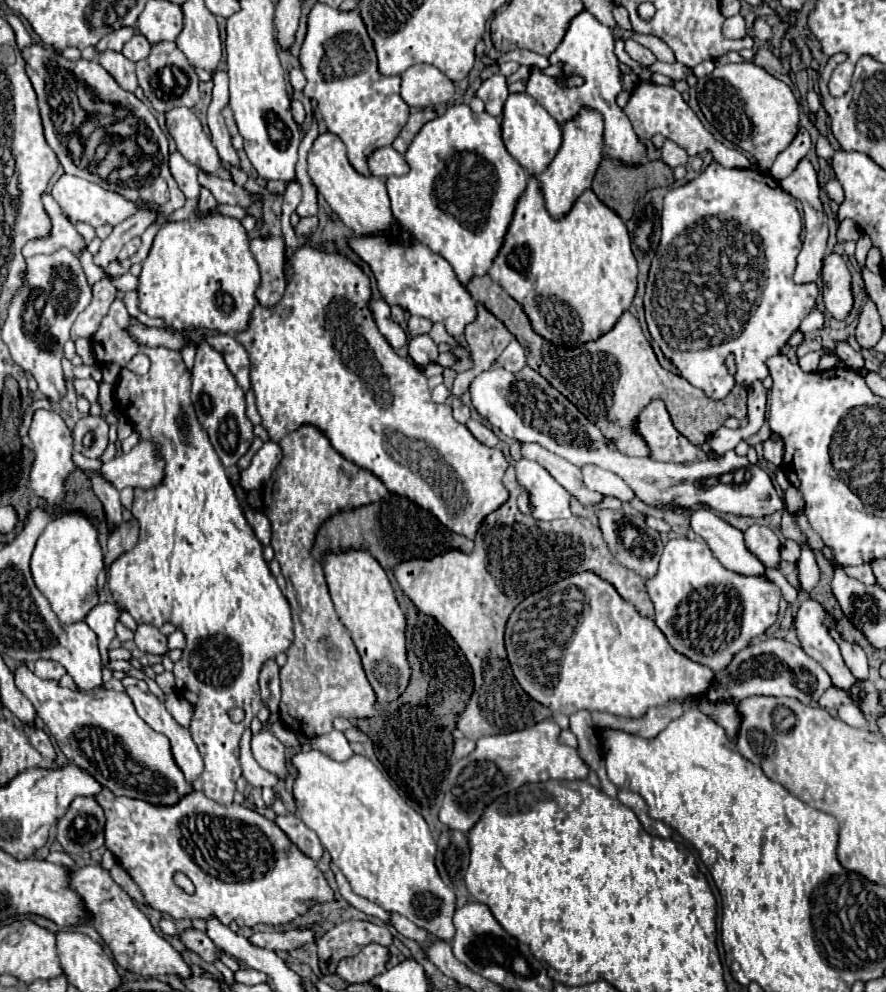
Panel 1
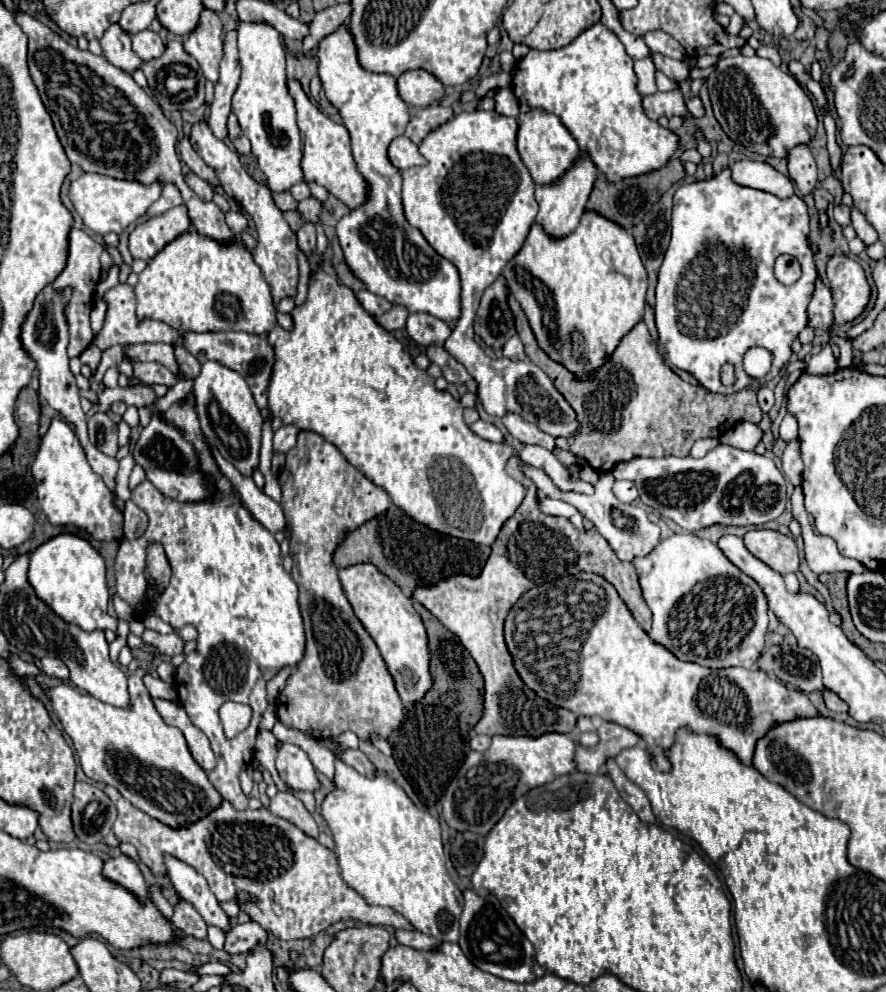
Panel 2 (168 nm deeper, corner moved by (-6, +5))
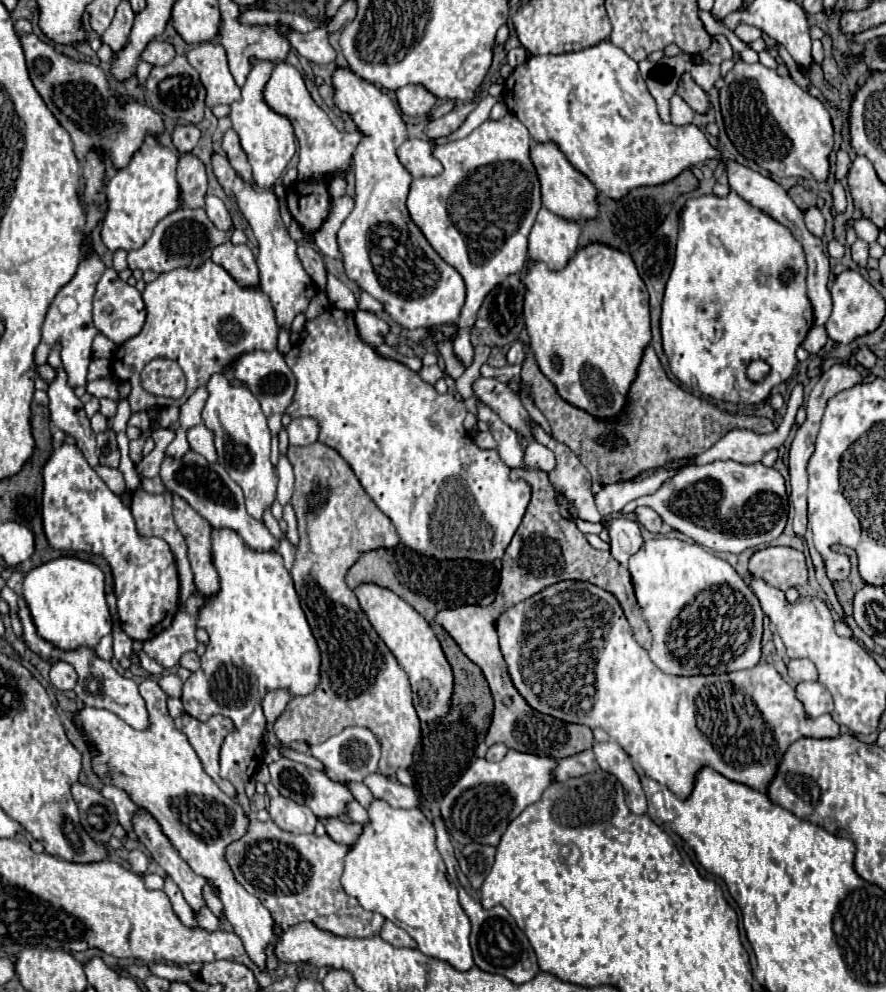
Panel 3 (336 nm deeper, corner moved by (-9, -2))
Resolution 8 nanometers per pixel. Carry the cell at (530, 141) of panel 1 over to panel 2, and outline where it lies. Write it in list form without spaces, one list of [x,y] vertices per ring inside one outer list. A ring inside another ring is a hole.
[[[520,103],[518,117],[518,153],[528,167],[536,185],[554,183],[564,175],[564,171],[574,163],[580,155],[580,147],[576,139],[568,133],[564,123],[554,113],[544,113],[544,109],[532,109],[530,105]]]

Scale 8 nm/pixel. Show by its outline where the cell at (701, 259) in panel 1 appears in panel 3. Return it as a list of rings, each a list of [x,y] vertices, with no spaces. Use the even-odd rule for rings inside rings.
[[[733,190],[725,198],[715,194],[689,198],[681,214],[675,264],[667,280],[661,311],[662,346],[675,378],[687,388],[695,384],[701,394],[715,400],[735,404],[759,404],[767,400],[771,390],[793,374],[797,366],[795,350],[813,326],[805,274],[803,248],[799,248],[791,230],[753,208]],[[783,274],[791,274],[791,280],[783,282]],[[753,360],[765,360],[771,368],[761,382],[747,378],[747,366]]]

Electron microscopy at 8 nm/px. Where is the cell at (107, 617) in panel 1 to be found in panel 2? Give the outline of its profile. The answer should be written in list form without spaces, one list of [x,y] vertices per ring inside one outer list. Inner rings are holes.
[[[150,673],[144,675],[144,685],[146,685],[146,689],[150,691],[152,697],[158,697],[158,699],[174,699],[176,687],[170,685],[170,683],[164,683],[162,679],[152,677]]]

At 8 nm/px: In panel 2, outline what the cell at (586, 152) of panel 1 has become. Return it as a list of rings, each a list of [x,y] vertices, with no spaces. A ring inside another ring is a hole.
[[[582,151],[582,155],[570,165],[570,169],[560,179],[556,179],[550,185],[536,187],[536,201],[540,205],[536,221],[544,227],[546,233],[550,233],[554,237],[564,237],[576,229],[576,225],[586,209],[586,201],[590,197],[596,173],[598,173],[596,165],[592,165],[592,159]]]

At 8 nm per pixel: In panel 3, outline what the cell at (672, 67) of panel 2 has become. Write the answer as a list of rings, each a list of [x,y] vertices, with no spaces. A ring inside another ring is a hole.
[[[685,74],[685,82],[679,82],[677,94],[697,112],[697,114],[707,114],[709,112],[709,98],[707,94],[691,80],[689,74]]]

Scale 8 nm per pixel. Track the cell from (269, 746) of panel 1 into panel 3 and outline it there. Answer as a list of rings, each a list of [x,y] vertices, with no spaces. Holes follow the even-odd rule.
[[[279,758],[277,762],[269,764],[269,774],[271,774],[271,784],[285,796],[295,800],[297,804],[303,804],[307,808],[311,808],[315,812],[315,816],[319,818],[337,818],[341,814],[347,812],[347,804],[353,802],[353,794],[341,786],[331,782],[323,772],[307,768],[305,764],[293,762],[289,758]]]

